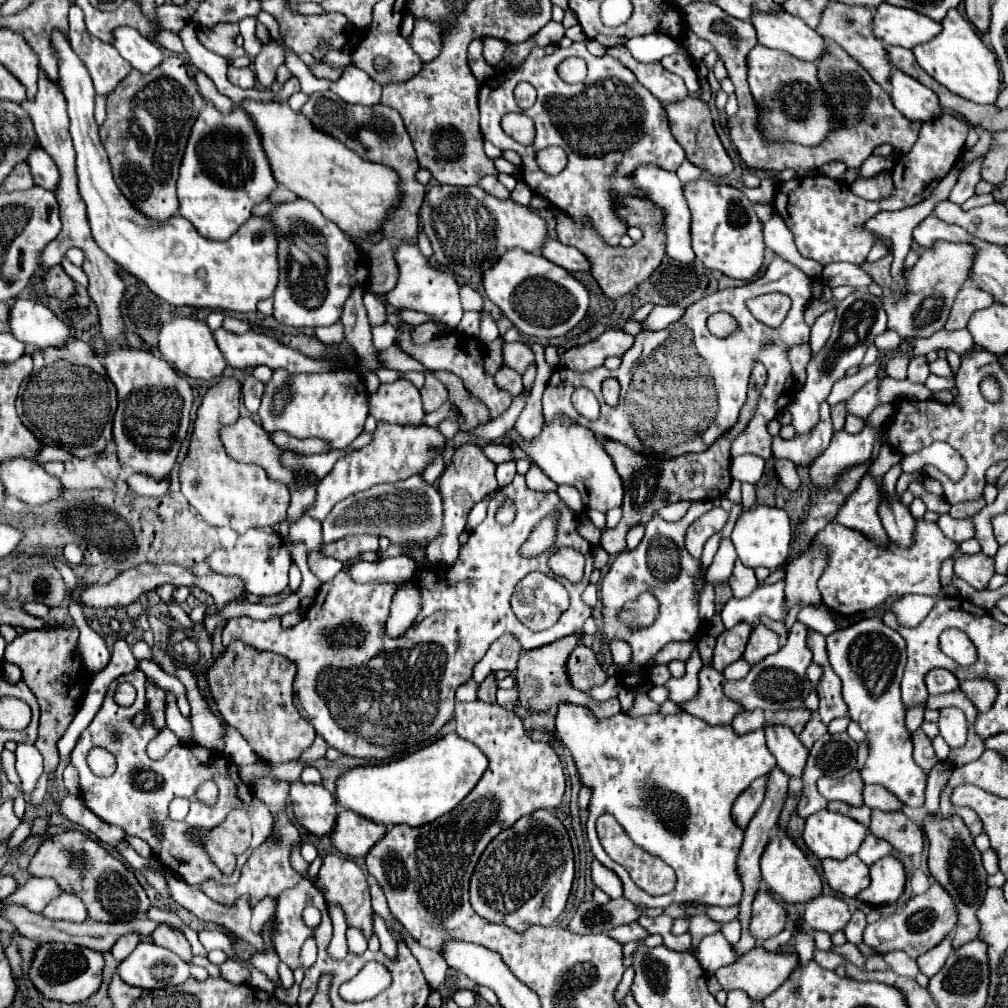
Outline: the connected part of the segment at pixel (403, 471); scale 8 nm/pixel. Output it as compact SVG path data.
M378 421L372 443L362 449L350 451L348 455L338 459L332 471L318 483L318 497L316 503L308 509L308 515L312 515L318 521L324 521L330 509L350 493L360 493L380 483L394 483L408 479L410 475L422 473L426 465L432 461L428 447L442 447L444 441L446 439L432 427L402 427L392 425L388 421Z

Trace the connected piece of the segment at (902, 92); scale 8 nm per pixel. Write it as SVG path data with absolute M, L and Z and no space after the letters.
M898 69L890 75L890 97L896 109L908 119L928 121L942 113L936 93Z

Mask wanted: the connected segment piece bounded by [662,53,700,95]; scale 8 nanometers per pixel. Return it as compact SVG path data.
M676 53L672 57L668 57L668 63L662 63L664 69L668 69L670 73L678 75L684 79L690 95L696 95L700 91L700 83L698 83L698 75L696 75L696 69L694 69L694 63L690 59L690 55L686 53Z

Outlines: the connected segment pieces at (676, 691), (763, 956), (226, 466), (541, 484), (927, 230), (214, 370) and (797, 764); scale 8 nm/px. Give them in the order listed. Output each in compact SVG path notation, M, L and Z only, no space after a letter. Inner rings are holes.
M698 651L692 653L692 657L686 661L686 675L680 679L670 679L666 683L666 687L670 689L670 699L676 703L684 703L690 701L698 695L698 671L702 667L702 659L698 655Z
M754 947L752 951L742 955L736 963L720 967L716 971L716 977L718 977L724 991L744 989L754 1001L756 999L762 1001L768 995L772 995L788 979L788 973L792 973L792 969L796 965L798 965L798 953L770 953L764 947Z
M222 377L202 399L194 431L188 447L188 455L180 465L182 493L202 519L210 525L228 525L236 533L244 533L250 527L272 527L286 519L290 493L284 483L272 481L258 465L246 465L232 461L218 437L222 425L234 423L240 409L240 381L236 377Z
M532 465L532 467L528 469L528 473L526 473L526 485L528 485L530 489L542 491L542 493L546 493L546 491L556 491L556 489L558 489L558 485L556 485L552 479L548 479L538 465Z
M928 215L916 229L914 229L914 241L918 241L924 249L932 247L932 243L936 239L944 239L944 241L972 241L972 237L968 237L968 233L958 227L958 225L950 225L942 219L938 219L936 215Z
M178 317L178 319L164 323L158 333L158 351L172 367L176 367L180 373L190 375L190 377L212 379L212 377L222 375L222 371L226 369L226 361L220 349L216 347L212 331L208 329L204 321L198 321L198 319Z
M782 725L766 727L766 743L772 755L778 761L778 767L790 777L802 777L804 765L808 759L808 749L800 743L800 739Z

